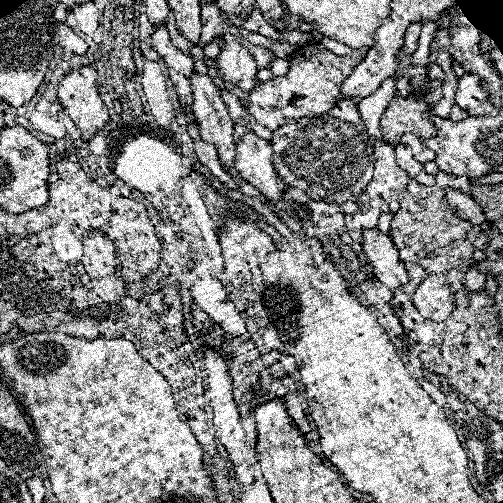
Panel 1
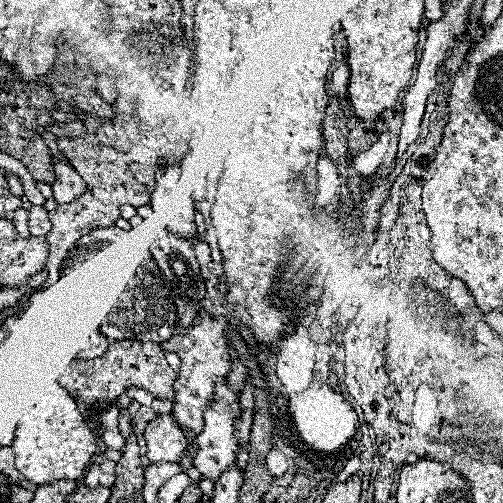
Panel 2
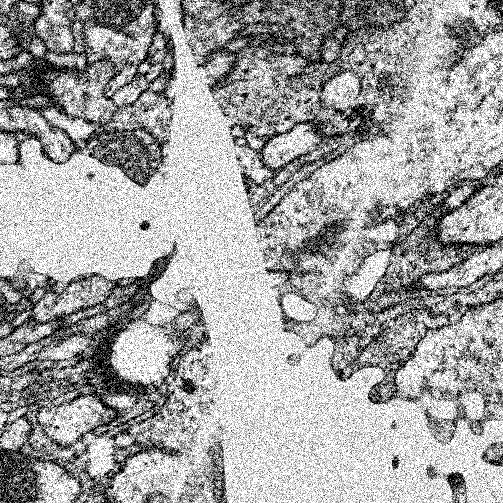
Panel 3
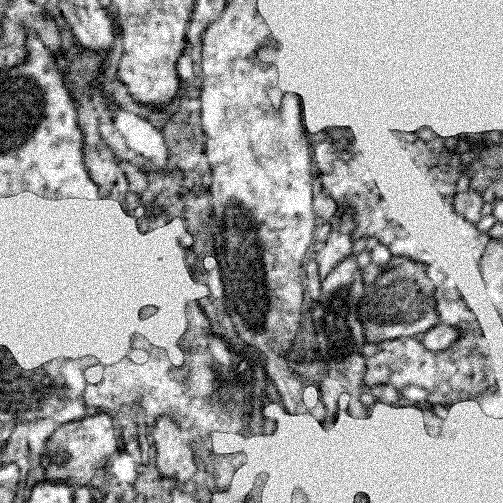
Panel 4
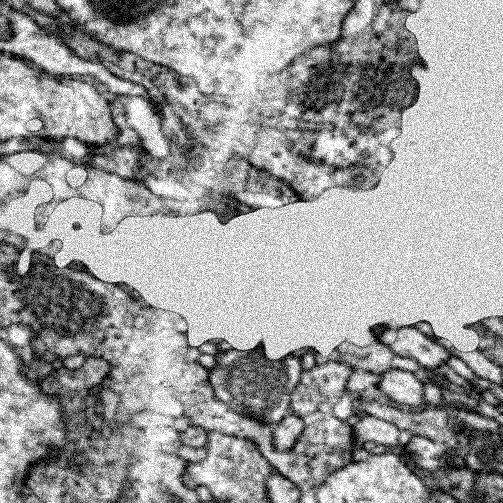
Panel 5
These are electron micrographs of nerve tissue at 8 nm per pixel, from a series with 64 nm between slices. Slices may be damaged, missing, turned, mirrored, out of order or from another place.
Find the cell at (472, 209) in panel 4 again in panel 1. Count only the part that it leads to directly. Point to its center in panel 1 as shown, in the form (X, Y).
(467, 209)

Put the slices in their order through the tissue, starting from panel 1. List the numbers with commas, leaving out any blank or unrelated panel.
1, 3, 2, 5, 4

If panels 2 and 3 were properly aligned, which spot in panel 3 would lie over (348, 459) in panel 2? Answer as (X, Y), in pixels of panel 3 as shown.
(126, 392)

